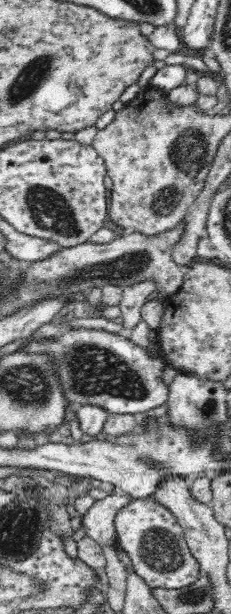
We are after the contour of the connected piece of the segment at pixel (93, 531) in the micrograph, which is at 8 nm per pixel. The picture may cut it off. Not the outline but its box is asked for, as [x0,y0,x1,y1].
[82,493,129,546]

